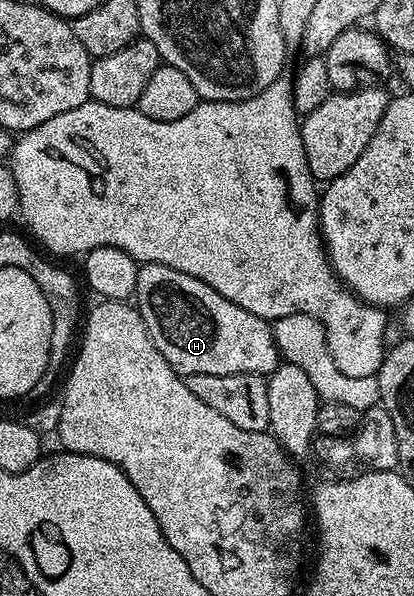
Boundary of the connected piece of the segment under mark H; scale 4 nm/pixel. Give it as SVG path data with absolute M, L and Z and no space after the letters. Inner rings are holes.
M142 264L136 274L133 299L152 342L183 377L192 374L256 374L269 377L278 369L280 353L274 341L271 321L248 314L248 310L236 306L236 302L228 302L224 294L216 294L212 286L200 278L192 278L192 274L180 274L180 270L172 270L163 264Z

